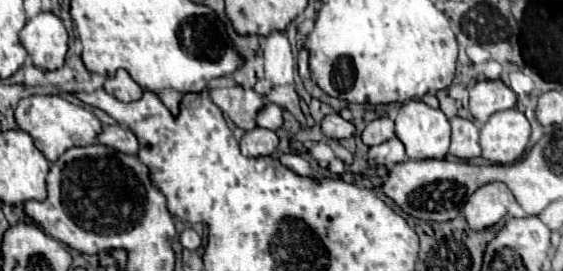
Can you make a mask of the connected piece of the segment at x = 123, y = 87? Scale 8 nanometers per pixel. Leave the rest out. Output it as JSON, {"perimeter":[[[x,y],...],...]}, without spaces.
{"perimeter":[[[118,70],[112,78],[108,78],[104,82],[104,90],[122,102],[132,102],[142,96],[142,88],[130,78],[126,70]]]}

